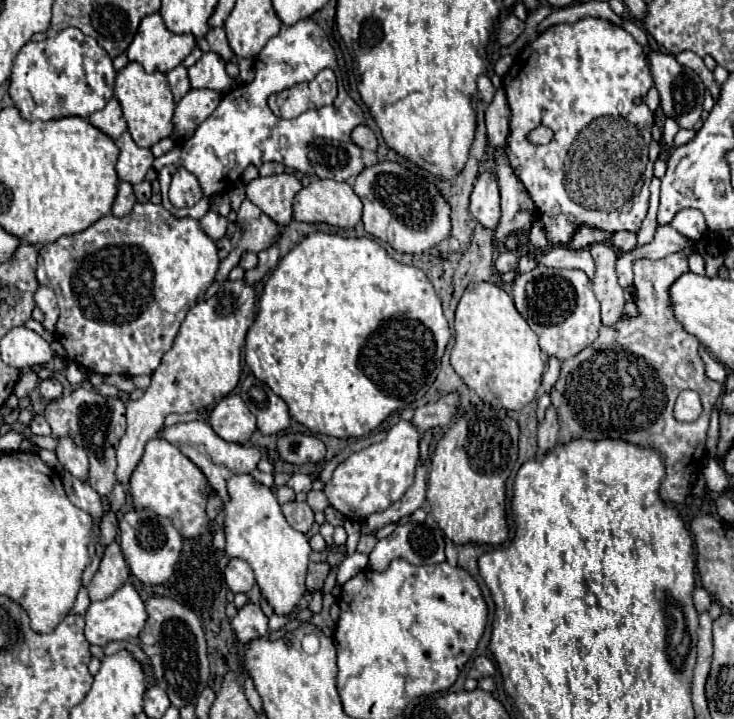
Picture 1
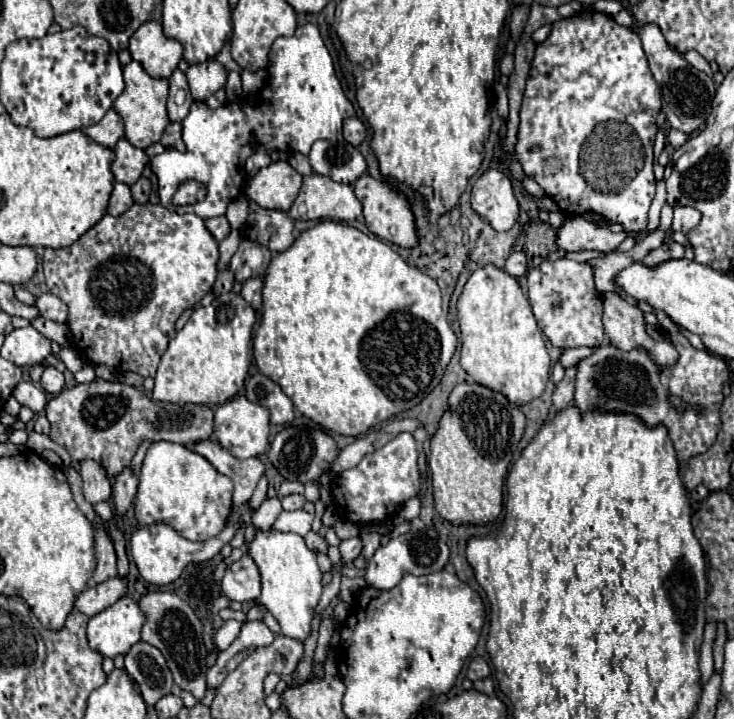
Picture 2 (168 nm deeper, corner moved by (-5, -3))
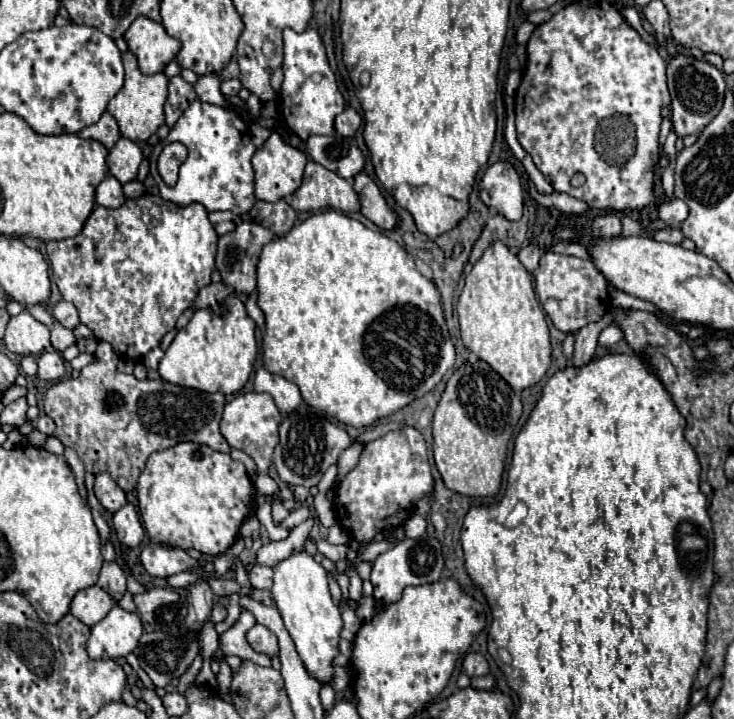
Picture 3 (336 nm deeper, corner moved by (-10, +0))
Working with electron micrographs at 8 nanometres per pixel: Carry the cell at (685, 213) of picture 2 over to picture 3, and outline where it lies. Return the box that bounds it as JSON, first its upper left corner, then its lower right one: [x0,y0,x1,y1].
[657,198,687,226]

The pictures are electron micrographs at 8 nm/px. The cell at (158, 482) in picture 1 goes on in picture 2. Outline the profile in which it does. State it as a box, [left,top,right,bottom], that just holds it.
[134,441,232,541]

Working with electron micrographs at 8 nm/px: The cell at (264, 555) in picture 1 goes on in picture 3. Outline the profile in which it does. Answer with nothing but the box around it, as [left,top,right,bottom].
[273,550,343,686]

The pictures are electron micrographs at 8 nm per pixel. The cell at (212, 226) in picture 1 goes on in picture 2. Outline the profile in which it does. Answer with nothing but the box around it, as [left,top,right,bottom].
[206,215,230,241]

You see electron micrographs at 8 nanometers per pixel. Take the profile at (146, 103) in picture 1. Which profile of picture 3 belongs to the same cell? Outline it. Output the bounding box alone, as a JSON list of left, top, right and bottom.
[107,52,167,144]

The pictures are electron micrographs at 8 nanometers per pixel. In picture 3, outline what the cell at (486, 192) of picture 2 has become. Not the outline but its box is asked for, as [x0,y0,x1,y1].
[479,162,523,220]

